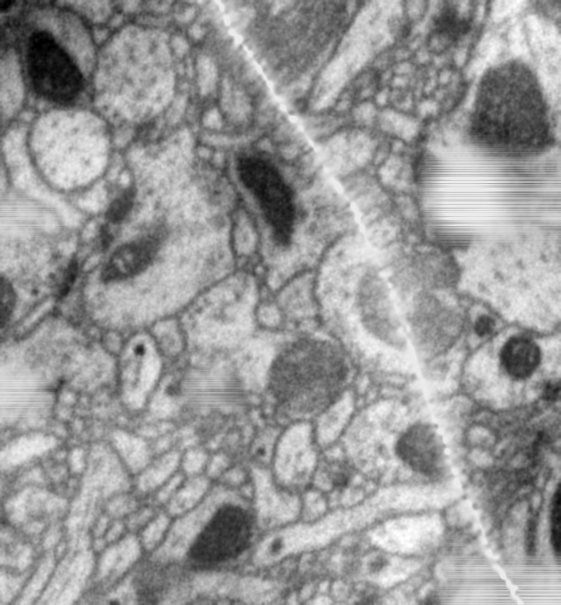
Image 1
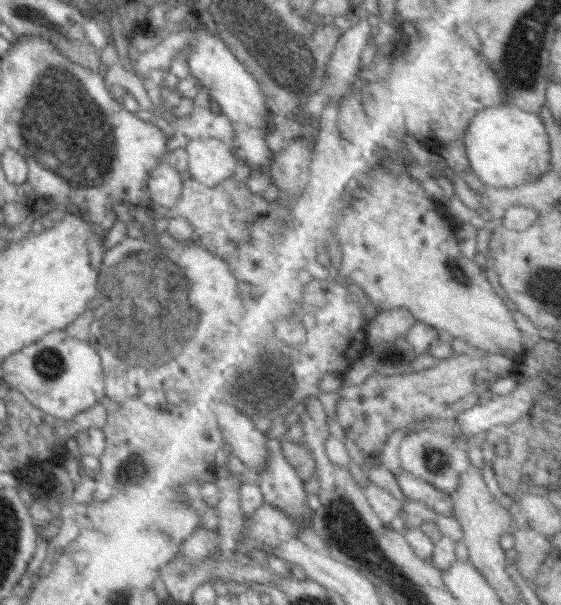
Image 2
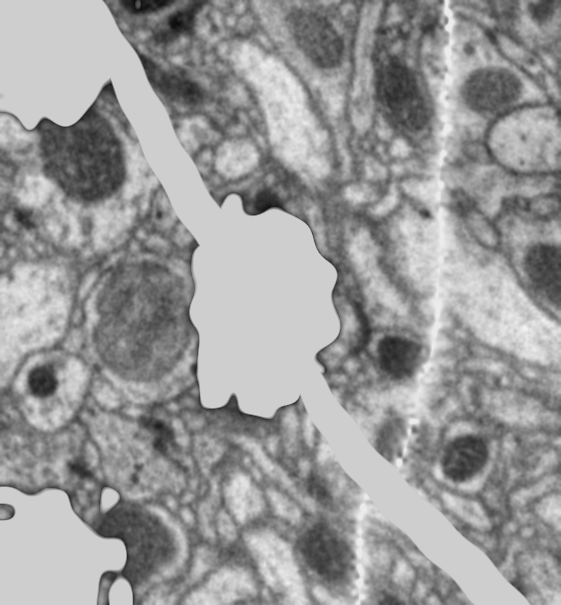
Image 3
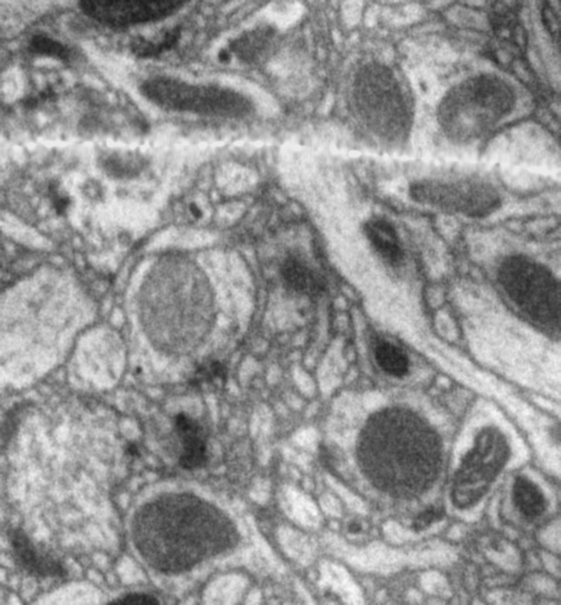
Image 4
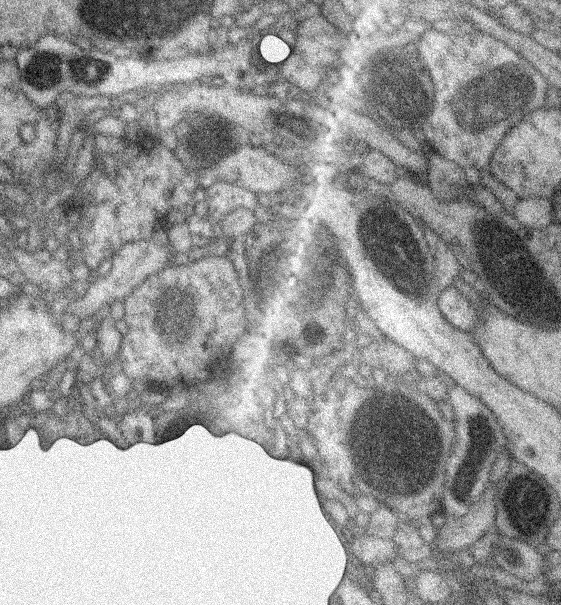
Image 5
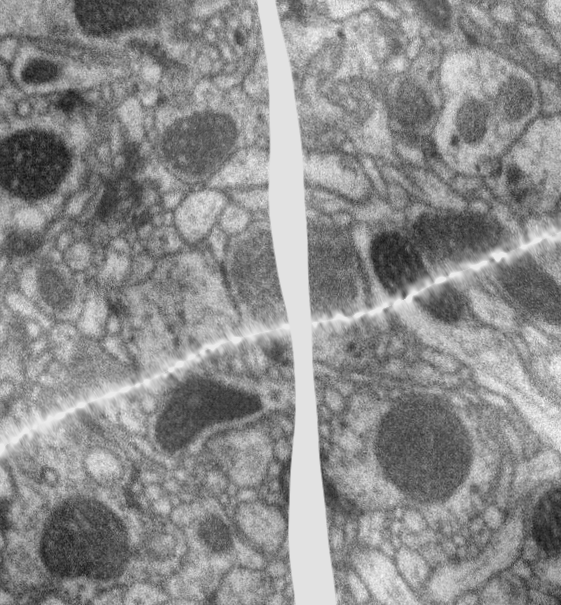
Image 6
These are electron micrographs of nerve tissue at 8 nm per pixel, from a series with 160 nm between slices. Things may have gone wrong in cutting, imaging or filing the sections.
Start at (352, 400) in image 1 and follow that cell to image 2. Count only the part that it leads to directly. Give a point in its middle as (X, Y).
(248, 445)

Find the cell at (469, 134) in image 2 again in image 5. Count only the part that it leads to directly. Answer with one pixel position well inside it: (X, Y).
(546, 149)

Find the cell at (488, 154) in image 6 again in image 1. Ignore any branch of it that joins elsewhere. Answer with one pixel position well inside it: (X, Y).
(136, 79)

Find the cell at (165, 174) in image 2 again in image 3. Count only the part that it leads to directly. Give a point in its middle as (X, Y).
(165, 211)

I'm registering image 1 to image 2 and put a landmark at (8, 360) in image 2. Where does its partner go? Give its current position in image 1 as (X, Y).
(550, 358)

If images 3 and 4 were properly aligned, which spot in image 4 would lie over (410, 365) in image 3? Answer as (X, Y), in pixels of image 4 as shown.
(404, 368)

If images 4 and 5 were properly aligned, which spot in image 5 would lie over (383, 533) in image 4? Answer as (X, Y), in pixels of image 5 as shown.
(375, 524)

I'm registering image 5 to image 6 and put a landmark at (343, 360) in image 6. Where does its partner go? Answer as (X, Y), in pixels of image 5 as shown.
(329, 355)

